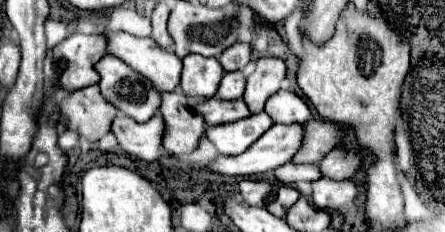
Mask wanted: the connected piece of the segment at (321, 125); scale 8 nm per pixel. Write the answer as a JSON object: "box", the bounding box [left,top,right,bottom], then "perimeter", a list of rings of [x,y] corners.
{"box":[293,119,343,163],"perimeter":[[[309,119],[307,123],[303,123],[305,127],[305,135],[301,141],[301,149],[297,151],[297,155],[293,155],[293,163],[319,163],[325,153],[329,153],[341,139],[343,131],[323,119]]]}

